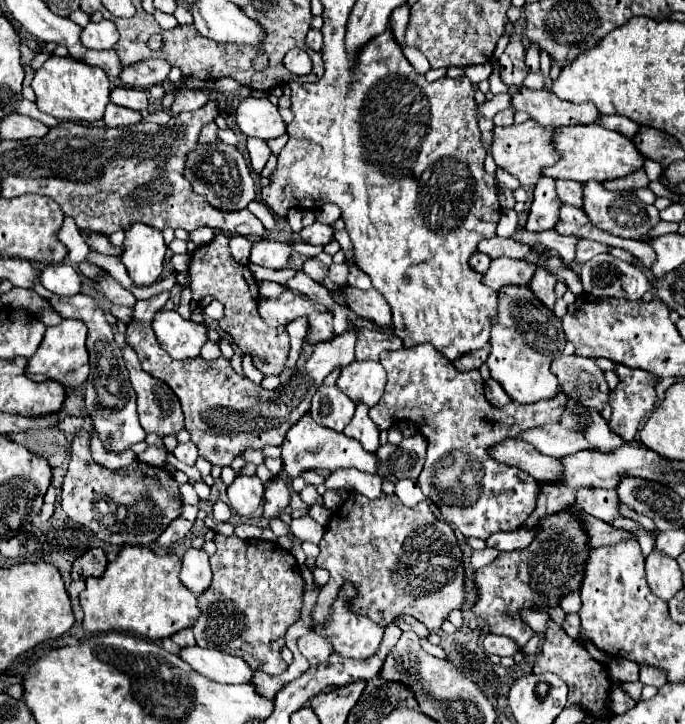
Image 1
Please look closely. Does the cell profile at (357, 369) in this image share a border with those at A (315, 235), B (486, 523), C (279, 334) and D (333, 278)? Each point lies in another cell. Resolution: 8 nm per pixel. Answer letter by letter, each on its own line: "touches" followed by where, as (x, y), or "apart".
A: apart
B: touches (385, 383)
C: apart
D: apart

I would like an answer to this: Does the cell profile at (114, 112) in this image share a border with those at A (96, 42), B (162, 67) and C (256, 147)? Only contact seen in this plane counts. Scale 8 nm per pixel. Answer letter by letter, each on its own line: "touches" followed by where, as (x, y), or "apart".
A: apart
B: apart
C: apart

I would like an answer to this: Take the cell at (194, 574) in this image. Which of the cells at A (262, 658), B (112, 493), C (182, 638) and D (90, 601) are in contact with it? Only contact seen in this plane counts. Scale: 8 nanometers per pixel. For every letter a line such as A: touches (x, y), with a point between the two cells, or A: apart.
A: touches (211, 577)
B: apart
C: apart
D: touches (182, 582)

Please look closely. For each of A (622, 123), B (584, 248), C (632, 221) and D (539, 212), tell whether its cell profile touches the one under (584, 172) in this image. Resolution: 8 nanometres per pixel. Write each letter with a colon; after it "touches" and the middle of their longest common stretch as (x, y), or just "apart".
A: touches (615, 131)
B: apart
C: touches (594, 180)
D: touches (549, 177)

